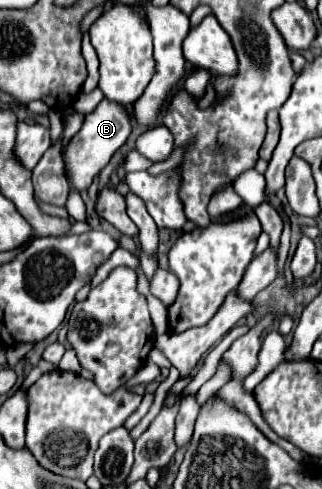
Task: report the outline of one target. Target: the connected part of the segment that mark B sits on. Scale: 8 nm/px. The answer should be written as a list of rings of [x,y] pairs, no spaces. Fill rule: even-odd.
[[[106,98],[96,106],[96,110],[92,114],[86,116],[82,130],[72,138],[72,142],[64,154],[66,172],[68,172],[68,180],[70,180],[72,188],[84,190],[92,184],[94,176],[110,162],[112,154],[128,140],[128,136],[132,132],[132,124],[134,124],[134,118],[122,104],[114,104]]]

